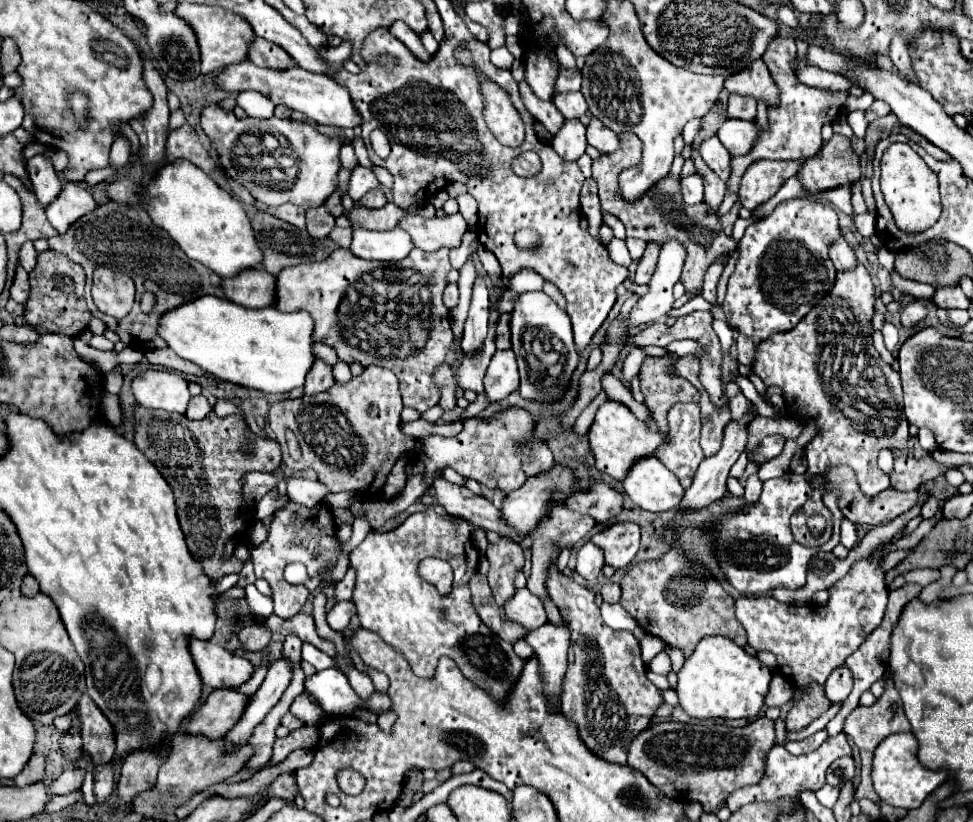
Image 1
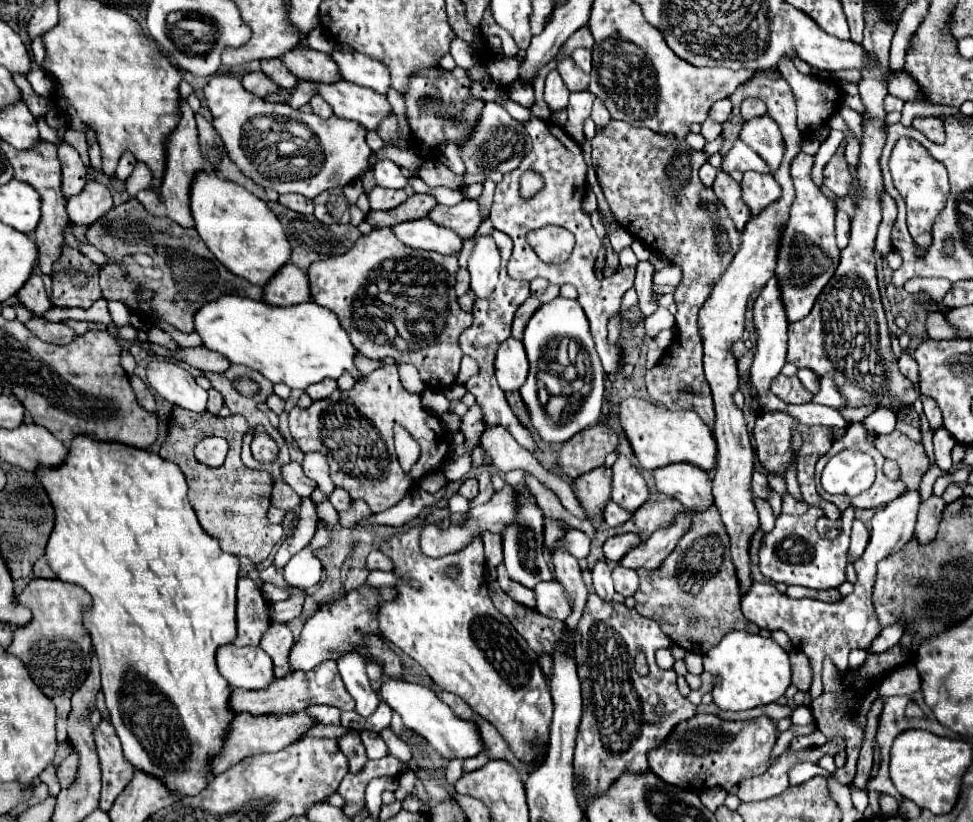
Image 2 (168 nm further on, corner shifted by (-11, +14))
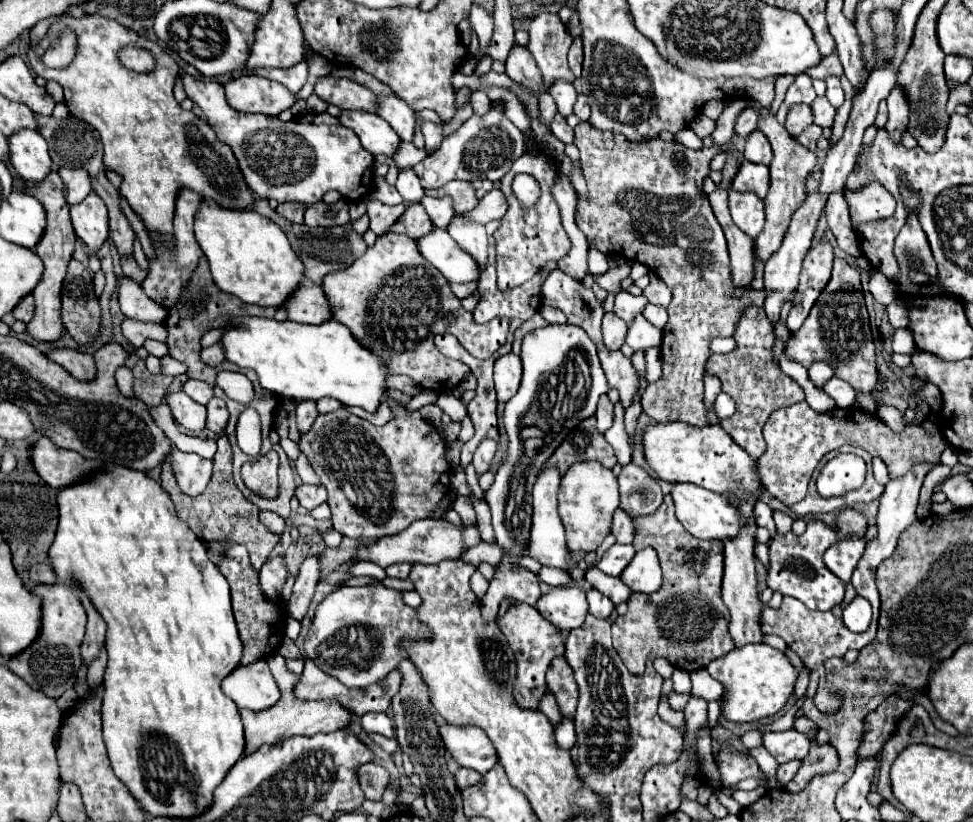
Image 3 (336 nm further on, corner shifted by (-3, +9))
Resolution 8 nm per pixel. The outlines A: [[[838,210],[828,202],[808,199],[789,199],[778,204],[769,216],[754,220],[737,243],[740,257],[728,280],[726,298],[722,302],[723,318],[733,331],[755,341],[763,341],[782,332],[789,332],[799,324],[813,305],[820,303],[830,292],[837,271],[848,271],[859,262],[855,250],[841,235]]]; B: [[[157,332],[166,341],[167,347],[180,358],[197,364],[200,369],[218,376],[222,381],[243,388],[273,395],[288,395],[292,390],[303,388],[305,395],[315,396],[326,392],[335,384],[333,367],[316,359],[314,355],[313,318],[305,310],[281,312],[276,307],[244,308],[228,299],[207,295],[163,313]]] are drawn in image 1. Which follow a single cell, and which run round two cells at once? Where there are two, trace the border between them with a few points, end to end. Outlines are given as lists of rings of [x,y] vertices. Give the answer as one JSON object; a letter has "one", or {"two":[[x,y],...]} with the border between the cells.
{"A":{"two":[[842,236],[836,239],[828,247],[827,251],[829,260],[836,271]]},"B":{"two":[[317,359],[307,372],[303,387]]}}

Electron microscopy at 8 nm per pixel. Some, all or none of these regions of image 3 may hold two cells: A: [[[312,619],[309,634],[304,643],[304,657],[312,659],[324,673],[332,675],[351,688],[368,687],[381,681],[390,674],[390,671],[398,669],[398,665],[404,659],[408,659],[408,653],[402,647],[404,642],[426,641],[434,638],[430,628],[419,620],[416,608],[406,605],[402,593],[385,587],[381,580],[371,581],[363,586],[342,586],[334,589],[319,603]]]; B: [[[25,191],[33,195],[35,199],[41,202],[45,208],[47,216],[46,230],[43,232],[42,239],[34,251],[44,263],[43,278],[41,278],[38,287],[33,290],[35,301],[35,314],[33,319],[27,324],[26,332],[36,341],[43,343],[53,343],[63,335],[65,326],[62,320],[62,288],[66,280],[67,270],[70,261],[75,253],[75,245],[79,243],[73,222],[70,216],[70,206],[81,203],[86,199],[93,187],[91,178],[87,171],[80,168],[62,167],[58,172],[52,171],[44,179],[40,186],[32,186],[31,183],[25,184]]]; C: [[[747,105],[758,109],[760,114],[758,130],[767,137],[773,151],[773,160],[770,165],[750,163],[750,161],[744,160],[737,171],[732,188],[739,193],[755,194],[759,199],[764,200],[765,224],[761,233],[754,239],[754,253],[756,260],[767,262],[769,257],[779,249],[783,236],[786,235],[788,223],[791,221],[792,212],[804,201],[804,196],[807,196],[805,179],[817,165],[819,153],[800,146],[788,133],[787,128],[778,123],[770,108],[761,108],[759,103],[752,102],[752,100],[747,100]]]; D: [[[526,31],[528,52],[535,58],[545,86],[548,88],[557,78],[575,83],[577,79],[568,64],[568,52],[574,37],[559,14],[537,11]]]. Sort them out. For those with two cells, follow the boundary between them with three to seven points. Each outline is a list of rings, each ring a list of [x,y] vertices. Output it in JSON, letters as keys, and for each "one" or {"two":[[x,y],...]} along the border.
{"A":"one","B":{"two":[[58,172],[63,184],[66,202],[69,206]]},"C":{"two":[[768,165],[769,185],[764,199]]},"D":"one"}

